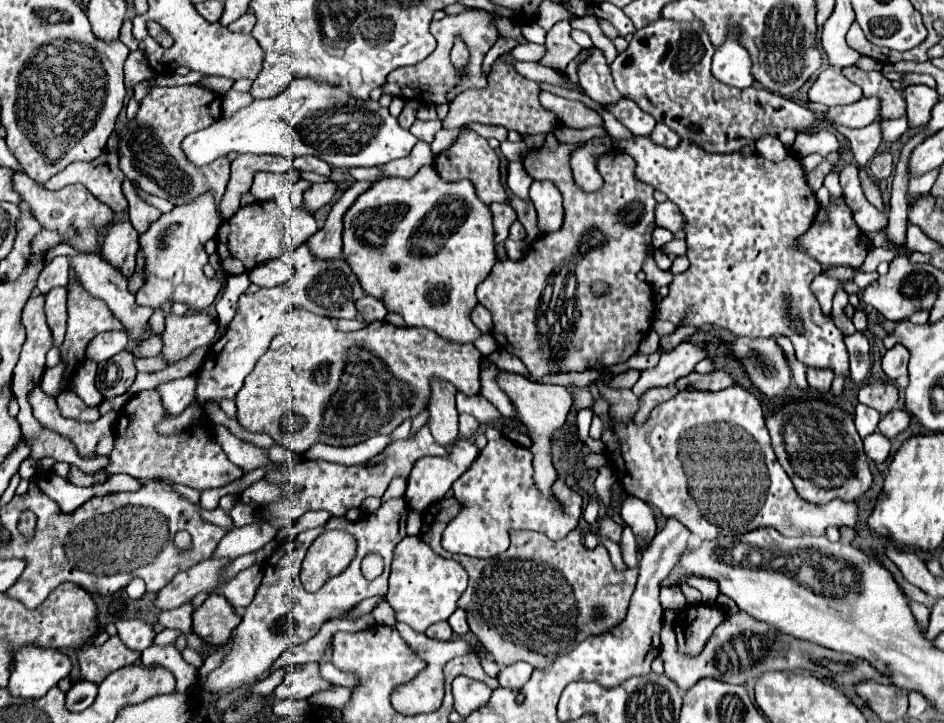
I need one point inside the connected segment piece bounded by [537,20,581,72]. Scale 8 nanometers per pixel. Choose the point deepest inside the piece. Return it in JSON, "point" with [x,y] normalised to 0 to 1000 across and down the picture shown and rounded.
{"point":[592,66]}

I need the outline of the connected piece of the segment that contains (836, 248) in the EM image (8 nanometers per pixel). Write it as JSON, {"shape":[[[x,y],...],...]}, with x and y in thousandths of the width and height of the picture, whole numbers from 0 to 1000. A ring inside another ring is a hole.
{"shape":[[[880,274],[876,293],[878,293],[878,310],[861,310],[851,326],[846,326],[844,343],[849,349],[855,349],[855,354],[863,357],[865,362],[870,362],[872,371],[878,371],[878,368],[910,371],[918,354],[918,346],[912,343],[906,332],[910,326],[910,315],[901,299],[901,290],[897,288],[897,282],[893,277],[889,282],[882,282],[882,274]]]}

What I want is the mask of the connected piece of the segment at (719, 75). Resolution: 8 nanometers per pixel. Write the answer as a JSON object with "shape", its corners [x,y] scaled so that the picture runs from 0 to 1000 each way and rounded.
{"shape":[[[779,50],[770,53],[768,61],[757,69],[753,102],[762,113],[779,122],[793,122],[800,113],[796,105],[796,80]]]}

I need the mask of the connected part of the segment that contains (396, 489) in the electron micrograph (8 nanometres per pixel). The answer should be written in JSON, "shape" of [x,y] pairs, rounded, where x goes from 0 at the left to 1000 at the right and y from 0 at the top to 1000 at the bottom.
{"shape":[[[416,661],[414,664],[414,669],[412,669],[412,675],[410,675],[410,680],[406,683],[406,694],[410,694],[410,692],[414,692],[414,689],[425,689],[429,683],[429,664],[427,661]]]}

